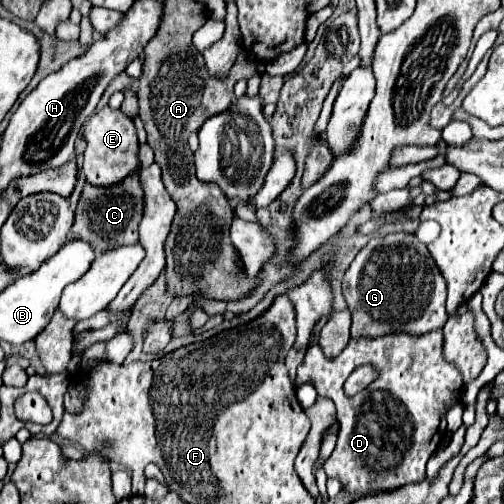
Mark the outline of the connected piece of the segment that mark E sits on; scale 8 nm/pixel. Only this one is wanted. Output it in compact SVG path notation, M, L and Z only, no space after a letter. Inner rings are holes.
M105 105L99 109L83 127L83 137L87 141L85 153L83 153L83 177L93 181L95 185L111 185L121 181L121 177L127 177L127 173L135 171L139 167L137 161L137 133L133 119L125 115L121 109L111 109Z

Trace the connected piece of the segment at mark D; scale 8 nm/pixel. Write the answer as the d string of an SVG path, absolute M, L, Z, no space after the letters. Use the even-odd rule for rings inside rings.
M435 329L419 337L351 339L335 359L327 359L319 345L307 349L295 385L299 387L299 375L309 375L317 393L333 399L337 407L339 437L323 469L327 477L341 481L345 493L393 491L425 479L425 463L441 441L441 417L459 403L463 387L459 371L443 361L441 345L443 331ZM361 365L371 365L379 377L355 397L343 395L343 381Z

